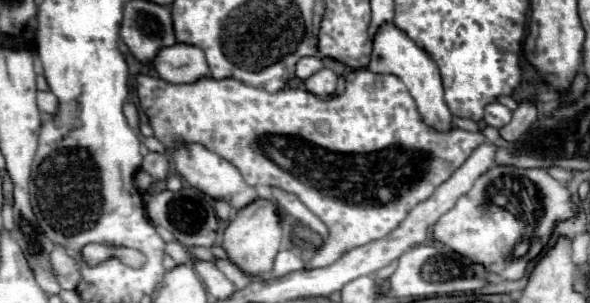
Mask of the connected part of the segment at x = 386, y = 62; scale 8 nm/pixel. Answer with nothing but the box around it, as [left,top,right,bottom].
[368,25,452,133]

